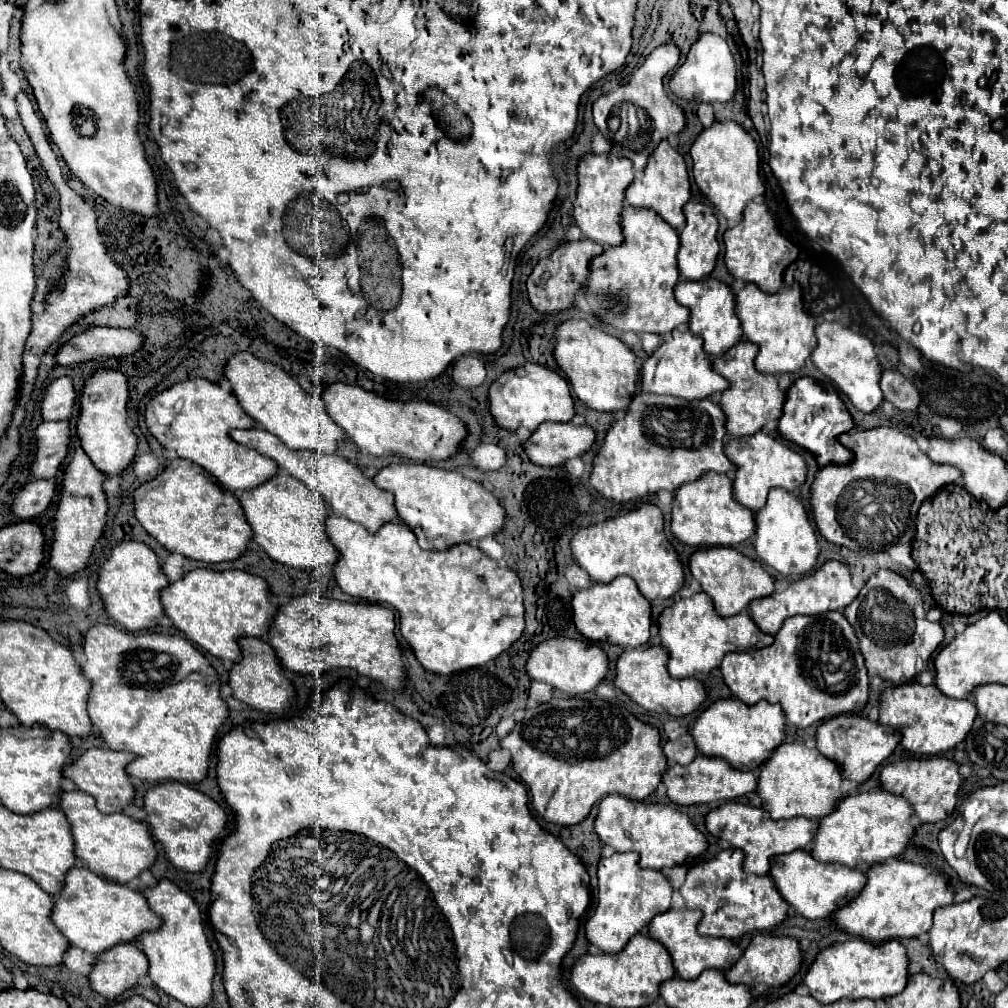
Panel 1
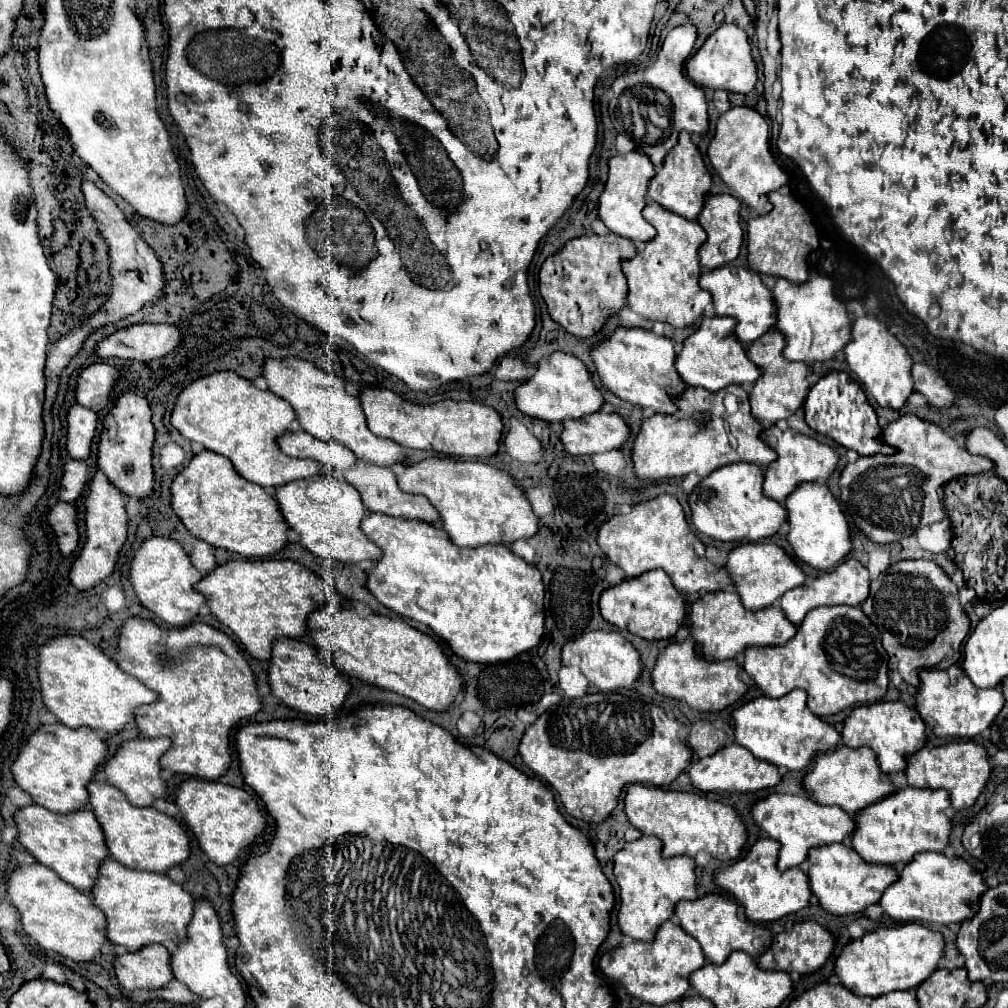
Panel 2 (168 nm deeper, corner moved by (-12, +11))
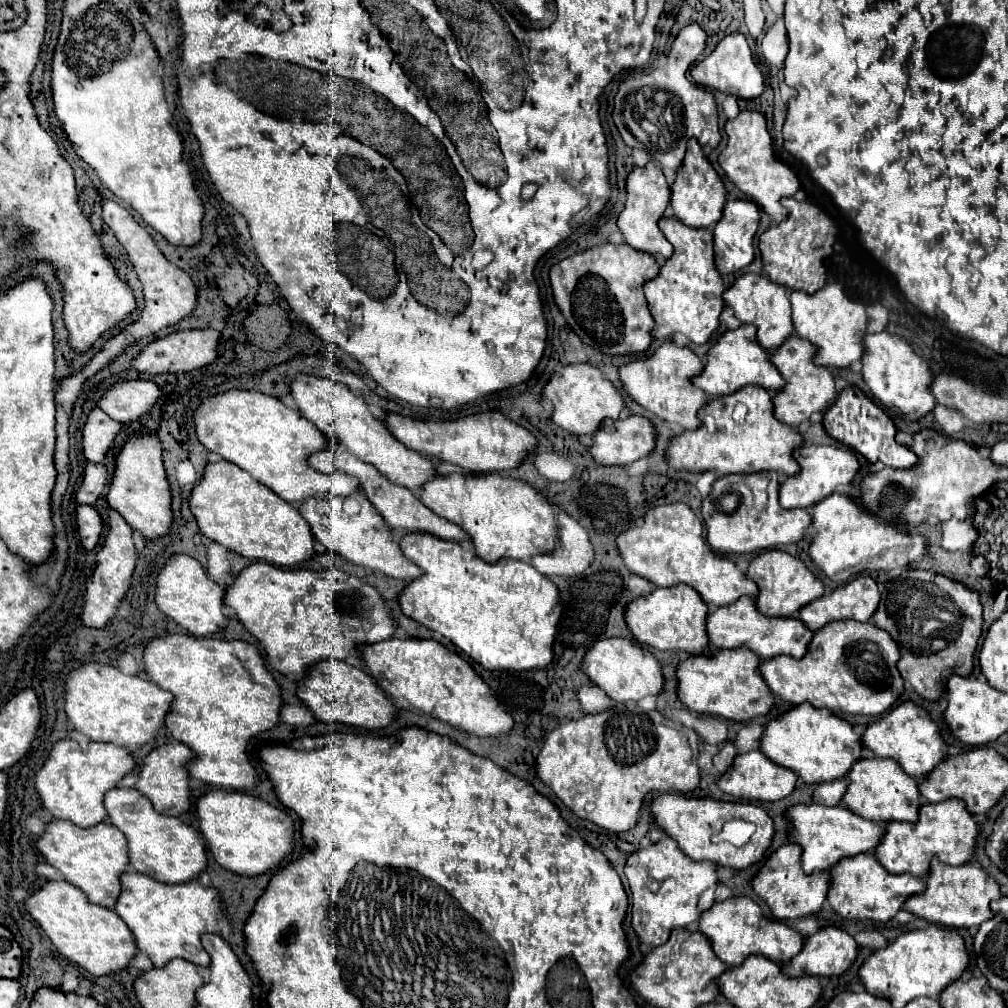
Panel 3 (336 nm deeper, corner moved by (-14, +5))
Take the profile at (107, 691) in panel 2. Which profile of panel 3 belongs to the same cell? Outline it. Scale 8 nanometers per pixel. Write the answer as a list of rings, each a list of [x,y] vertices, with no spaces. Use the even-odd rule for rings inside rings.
[[[89,662],[79,670],[73,670],[65,684],[65,712],[73,728],[83,732],[93,742],[109,742],[115,746],[143,746],[155,740],[165,724],[165,714],[171,710],[171,702],[173,694],[159,688],[151,680],[143,676],[127,676],[119,668],[99,662]]]

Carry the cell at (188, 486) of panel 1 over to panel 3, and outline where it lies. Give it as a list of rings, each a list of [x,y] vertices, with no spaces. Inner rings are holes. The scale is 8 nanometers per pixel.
[[[227,460],[207,464],[205,476],[193,488],[189,504],[201,532],[239,556],[289,568],[315,554],[315,538],[299,510]]]

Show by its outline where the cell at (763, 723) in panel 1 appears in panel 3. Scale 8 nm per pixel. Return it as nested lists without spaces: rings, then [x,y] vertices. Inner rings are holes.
[[[799,704],[771,720],[761,738],[761,750],[775,764],[797,772],[797,776],[807,784],[845,778],[851,766],[863,758],[861,736],[855,734],[853,724],[829,710],[811,708],[811,704]]]

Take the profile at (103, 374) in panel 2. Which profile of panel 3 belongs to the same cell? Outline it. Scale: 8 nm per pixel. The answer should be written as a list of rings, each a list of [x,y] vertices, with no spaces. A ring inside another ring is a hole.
[[[127,380],[115,384],[99,402],[99,408],[119,422],[133,422],[147,416],[163,390],[155,382]]]

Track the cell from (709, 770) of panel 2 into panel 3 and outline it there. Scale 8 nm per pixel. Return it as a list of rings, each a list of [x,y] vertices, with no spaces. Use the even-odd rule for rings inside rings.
[[[751,750],[745,754],[737,754],[729,772],[725,772],[719,780],[719,788],[731,794],[737,800],[757,800],[757,802],[773,802],[789,796],[795,790],[797,774],[789,768],[773,764],[761,750]]]

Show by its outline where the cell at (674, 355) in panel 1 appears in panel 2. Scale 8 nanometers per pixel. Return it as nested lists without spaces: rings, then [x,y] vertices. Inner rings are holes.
[[[721,316],[703,318],[701,324],[693,330],[693,334],[683,340],[681,352],[675,356],[675,368],[687,386],[695,386],[695,388],[701,386],[705,390],[717,392],[721,388],[727,388],[729,384],[753,384],[759,378],[759,368],[745,356],[743,344],[733,336],[733,326],[735,326],[733,318],[721,318]]]

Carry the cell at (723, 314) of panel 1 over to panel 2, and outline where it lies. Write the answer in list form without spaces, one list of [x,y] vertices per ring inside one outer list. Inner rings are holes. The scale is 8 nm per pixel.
[[[721,266],[703,272],[699,286],[711,292],[717,316],[731,316],[737,320],[735,336],[741,344],[751,344],[753,340],[763,336],[765,330],[775,326],[775,306],[773,306],[771,290],[759,280],[755,272],[749,272],[745,268],[735,268],[735,266]]]

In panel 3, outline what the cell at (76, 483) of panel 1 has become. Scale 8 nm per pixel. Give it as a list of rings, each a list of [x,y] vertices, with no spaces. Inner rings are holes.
[[[109,510],[109,528],[105,534],[105,542],[103,542],[101,550],[97,552],[97,568],[87,582],[85,606],[83,606],[83,614],[81,614],[85,626],[105,628],[115,618],[119,604],[123,602],[123,598],[129,592],[135,564],[137,564],[137,552],[133,546],[133,530],[115,510]]]

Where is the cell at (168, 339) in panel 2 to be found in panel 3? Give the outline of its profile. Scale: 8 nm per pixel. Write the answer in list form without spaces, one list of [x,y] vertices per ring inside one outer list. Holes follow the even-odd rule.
[[[187,330],[187,332],[175,332],[169,336],[163,336],[149,346],[143,348],[143,352],[135,358],[133,368],[137,372],[147,372],[147,374],[169,374],[169,372],[191,372],[197,368],[203,368],[211,362],[217,360],[217,348],[221,342],[221,332],[219,330]]]

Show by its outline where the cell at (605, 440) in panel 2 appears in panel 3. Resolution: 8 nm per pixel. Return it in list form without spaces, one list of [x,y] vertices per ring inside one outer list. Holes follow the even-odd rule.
[[[627,416],[617,422],[605,420],[593,438],[595,438],[595,444],[589,448],[589,452],[595,458],[595,462],[605,466],[627,466],[653,452],[655,440],[657,440],[657,428],[645,416]]]

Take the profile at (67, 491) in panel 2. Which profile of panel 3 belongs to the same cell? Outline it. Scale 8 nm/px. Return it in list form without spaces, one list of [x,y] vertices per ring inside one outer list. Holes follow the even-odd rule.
[[[87,464],[83,484],[77,492],[79,504],[95,504],[107,486],[107,468],[103,464]]]

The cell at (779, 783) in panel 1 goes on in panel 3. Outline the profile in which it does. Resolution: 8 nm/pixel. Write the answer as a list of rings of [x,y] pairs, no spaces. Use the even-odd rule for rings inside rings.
[[[861,758],[853,764],[847,774],[849,786],[847,794],[841,800],[841,806],[849,808],[857,816],[875,822],[893,822],[893,820],[909,820],[915,822],[919,818],[919,806],[923,806],[923,798],[919,794],[919,784],[915,778],[907,776],[895,760],[887,758]]]

